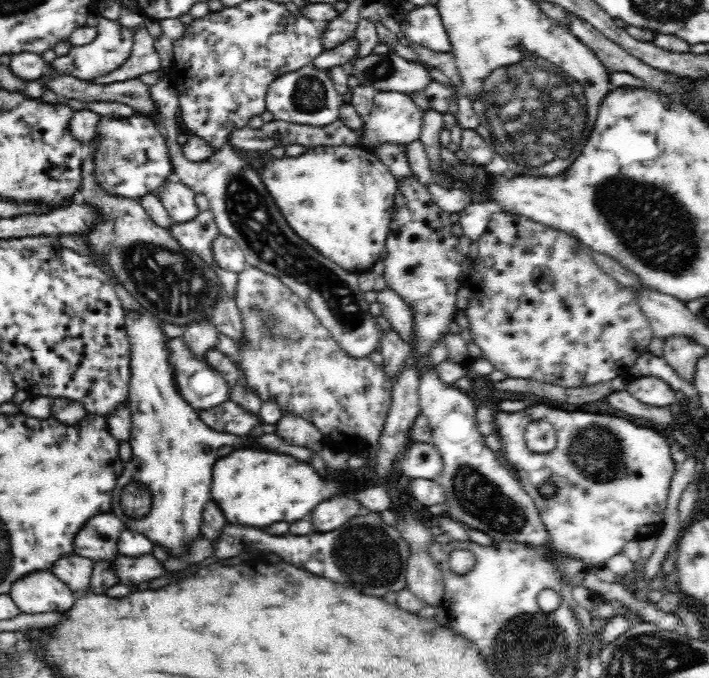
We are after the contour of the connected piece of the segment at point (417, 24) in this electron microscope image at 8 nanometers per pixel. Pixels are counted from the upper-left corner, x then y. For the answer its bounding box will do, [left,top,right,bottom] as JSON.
[400,4,452,52]

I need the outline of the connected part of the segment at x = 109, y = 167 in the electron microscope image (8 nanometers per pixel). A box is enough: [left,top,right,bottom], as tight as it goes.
[94,114,174,200]

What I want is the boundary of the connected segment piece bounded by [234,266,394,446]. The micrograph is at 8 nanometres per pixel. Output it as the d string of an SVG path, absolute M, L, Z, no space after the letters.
M246 268L238 274L234 300L242 318L242 338L238 342L238 354L234 364L240 368L246 390L256 394L262 404L276 402L284 414L296 414L312 422L322 434L330 434L344 444L376 444L392 406L394 384L386 380L382 366L372 364L368 358L350 356L312 314L308 304L296 296L276 276L262 272L260 268Z

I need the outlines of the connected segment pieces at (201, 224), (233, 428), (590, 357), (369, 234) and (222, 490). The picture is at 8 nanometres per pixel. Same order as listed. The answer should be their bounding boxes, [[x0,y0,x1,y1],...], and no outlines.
[[168,210,220,268],[196,400,262,436],[462,212,654,390],[232,146,398,274],[212,450,340,530]]

